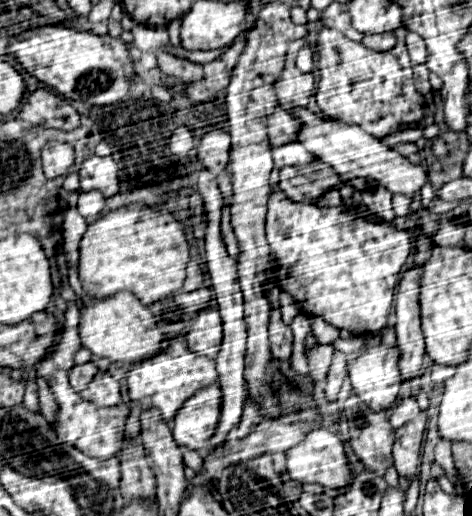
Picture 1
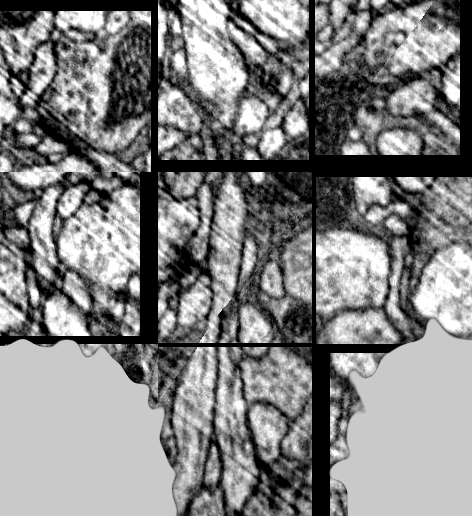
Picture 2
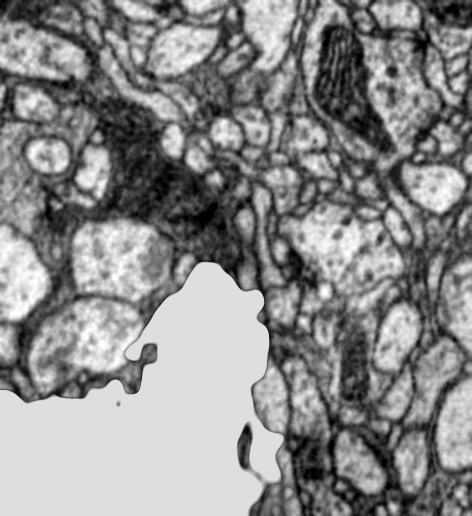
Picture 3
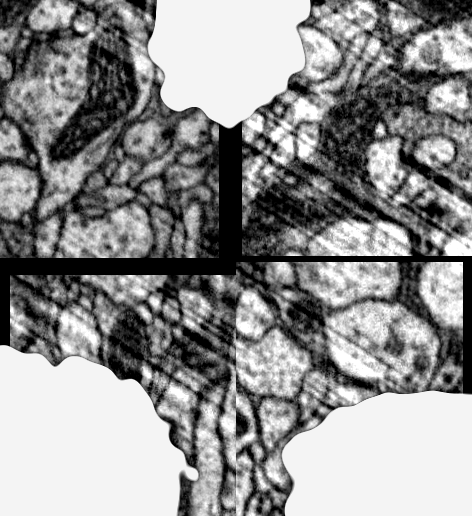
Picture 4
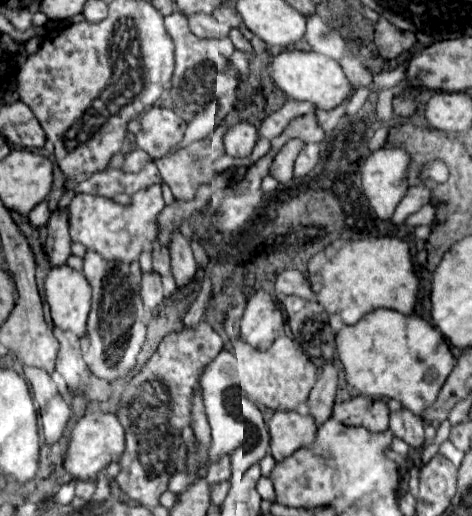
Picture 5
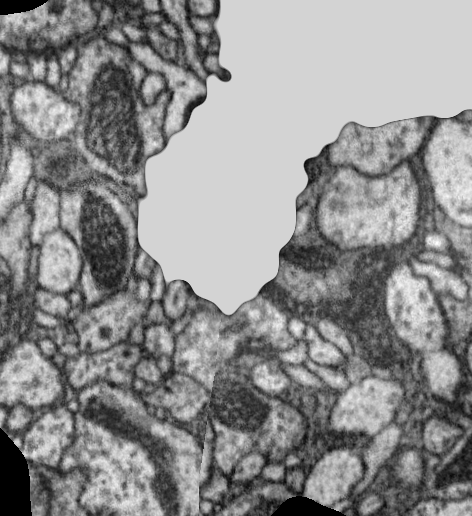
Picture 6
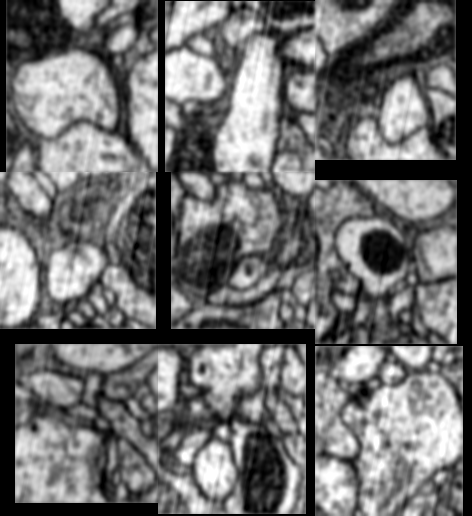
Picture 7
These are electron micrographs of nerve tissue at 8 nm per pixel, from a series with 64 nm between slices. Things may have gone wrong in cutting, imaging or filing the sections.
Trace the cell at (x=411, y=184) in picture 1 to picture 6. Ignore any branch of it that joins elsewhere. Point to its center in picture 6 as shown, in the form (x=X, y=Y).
(x=22, y=375)

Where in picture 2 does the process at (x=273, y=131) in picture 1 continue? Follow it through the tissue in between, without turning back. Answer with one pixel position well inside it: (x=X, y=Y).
(x=171, y=109)

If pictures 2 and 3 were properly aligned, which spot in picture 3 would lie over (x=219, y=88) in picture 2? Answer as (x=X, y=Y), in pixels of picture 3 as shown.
(x=252, y=110)

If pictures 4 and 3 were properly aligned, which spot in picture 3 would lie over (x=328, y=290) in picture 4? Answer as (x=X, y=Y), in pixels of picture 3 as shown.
(x=134, y=287)

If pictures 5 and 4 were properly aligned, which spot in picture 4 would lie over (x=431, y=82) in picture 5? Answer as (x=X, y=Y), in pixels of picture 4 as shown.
(x=436, y=63)

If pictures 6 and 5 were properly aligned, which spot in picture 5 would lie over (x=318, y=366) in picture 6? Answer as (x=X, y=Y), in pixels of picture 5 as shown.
(x=286, y=135)

